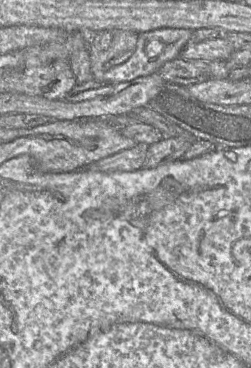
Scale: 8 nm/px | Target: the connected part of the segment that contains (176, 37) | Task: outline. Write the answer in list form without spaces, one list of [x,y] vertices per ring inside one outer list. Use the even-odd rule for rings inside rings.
[[[160,28],[139,33],[135,50],[125,62],[107,71],[92,72],[92,74],[95,79],[111,84],[129,82],[139,77],[155,74],[166,62],[180,57],[181,51],[189,43],[191,34],[192,31],[189,29],[177,28]]]

